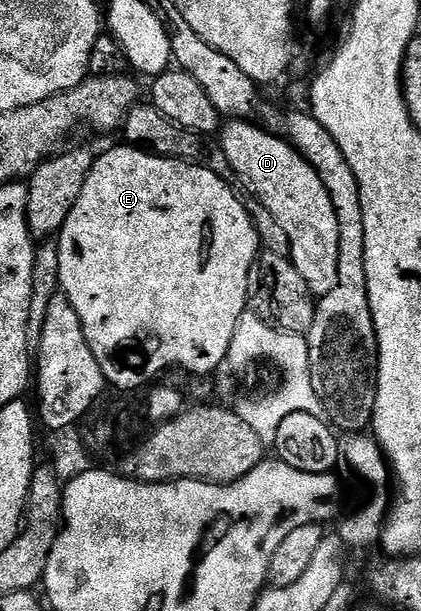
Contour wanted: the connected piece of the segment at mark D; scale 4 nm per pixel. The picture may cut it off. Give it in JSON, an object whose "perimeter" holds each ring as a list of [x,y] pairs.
{"perimeter":[[[248,119],[229,120],[219,134],[219,148],[224,150],[235,180],[240,180],[252,192],[249,194],[278,219],[278,227],[286,231],[292,266],[306,279],[313,297],[319,299],[338,281],[338,215],[334,215],[334,203],[330,203],[314,167],[293,145],[252,124],[256,123]]]}

